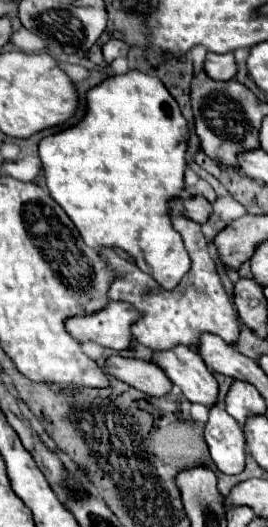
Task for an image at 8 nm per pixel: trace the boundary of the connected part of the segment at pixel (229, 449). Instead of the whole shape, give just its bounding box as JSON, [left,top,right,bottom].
[205,406,247,474]

